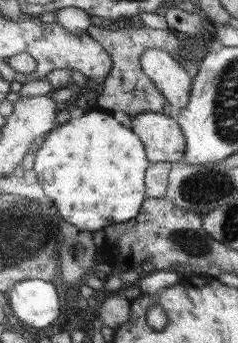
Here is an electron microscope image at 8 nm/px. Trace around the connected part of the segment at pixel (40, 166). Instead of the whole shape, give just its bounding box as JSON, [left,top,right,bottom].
[34,110,151,232]

